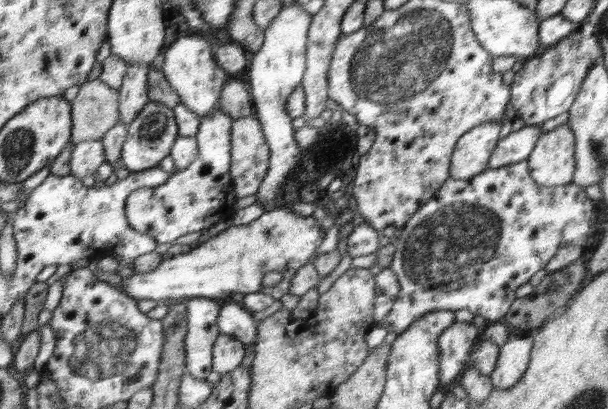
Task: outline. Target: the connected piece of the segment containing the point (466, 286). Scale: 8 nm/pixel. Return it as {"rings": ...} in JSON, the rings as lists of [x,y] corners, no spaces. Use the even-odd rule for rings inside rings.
{"rings":[[[527,161],[517,162],[513,165],[503,166],[502,168],[487,168],[484,172],[477,174],[476,177],[468,180],[458,180],[449,177],[449,180],[438,189],[436,196],[426,201],[416,213],[410,217],[408,224],[404,225],[402,229],[398,230],[397,241],[395,246],[397,248],[393,256],[393,263],[389,270],[397,275],[398,283],[400,283],[400,293],[394,301],[394,306],[391,312],[379,322],[379,326],[383,327],[388,333],[405,333],[407,329],[413,326],[426,314],[434,313],[435,311],[450,310],[458,311],[462,309],[469,310],[473,315],[483,316],[488,323],[495,323],[501,321],[502,318],[509,313],[512,302],[517,301],[512,298],[516,294],[516,288],[526,284],[538,270],[542,270],[548,260],[552,258],[564,246],[586,244],[586,238],[590,234],[590,226],[592,226],[592,200],[584,194],[584,187],[578,186],[573,182],[569,185],[560,185],[555,187],[538,185],[532,177],[532,171],[529,169]]]}

